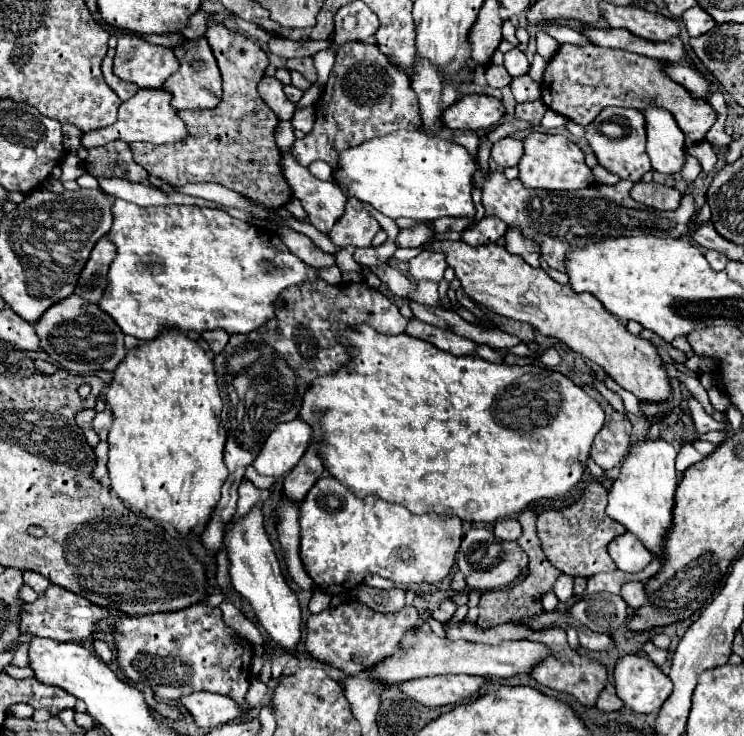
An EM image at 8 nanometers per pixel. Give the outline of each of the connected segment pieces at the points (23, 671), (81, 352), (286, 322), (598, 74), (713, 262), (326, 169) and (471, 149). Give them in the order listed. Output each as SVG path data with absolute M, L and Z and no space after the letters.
M11 664L5 668L5 672L15 679L24 679L34 676L34 671L28 666L20 668Z
M70 295L68 299L56 303L56 307L50 307L40 317L40 323L34 323L34 329L40 337L42 351L46 351L58 367L76 375L92 375L102 369L114 371L126 355L124 333L114 319L78 295Z
M326 281L300 283L300 287L288 287L288 291L284 291L284 295L280 295L280 299L284 299L284 303L288 303L288 307L280 307L280 311L276 311L276 319L270 319L266 323L266 327L258 327L256 331L252 331L252 335L230 335L230 341L226 343L224 351L214 357L214 369L216 369L216 377L218 377L220 397L224 403L222 413L220 413L222 425L226 429L224 463L230 473L228 473L226 483L222 485L222 497L216 503L216 515L212 517L212 521L206 525L206 529L202 533L204 547L210 553L216 553L222 547L224 525L236 513L238 485L244 477L244 471L256 459L264 441L274 431L276 423L286 423L286 421L292 421L298 417L302 397L308 391L314 373L324 375L324 373L330 373L332 369L338 369L340 365L348 363L346 349L340 343L336 343L336 339L334 339L336 331L346 329L348 325L366 321L372 327L380 325L380 333L394 333L394 329L396 329L396 333L404 333L404 329L410 321L400 315L398 307L386 295L370 289L364 281L362 283L340 283L340 285L330 285Z
M570 45L558 47L552 63L548 61L542 79L542 103L548 109L564 115L566 119L586 127L606 107L664 107L672 113L678 127L686 135L686 145L704 141L704 135L716 121L716 113L710 103L694 99L688 91L674 83L658 65L656 59L628 53L622 49L604 49L596 45Z
M706 251L704 255L712 267L712 271L724 271L726 269L726 263L728 263L728 257L720 255L718 251Z
M314 161L310 163L310 173L322 181L332 181L332 167L324 161Z
M456 133L452 137L452 143L462 143L462 147L476 159L476 153L478 153L478 135L474 135L474 133Z

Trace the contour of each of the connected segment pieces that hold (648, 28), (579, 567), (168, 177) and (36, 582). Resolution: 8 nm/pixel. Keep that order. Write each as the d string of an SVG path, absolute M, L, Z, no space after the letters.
M602 3L604 9L602 17L608 21L610 27L628 29L630 33L654 41L664 43L672 37L680 37L680 25L672 17L664 17L660 13L650 13L640 5L626 5L618 7L612 3Z
M596 481L590 483L582 497L564 509L550 509L538 515L538 537L542 541L542 549L550 563L570 577L592 577L602 571L616 571L612 557L608 555L608 543L622 535L626 529L620 523L614 523L606 515L606 497L608 491Z
M208 21L206 23L206 33L204 37L208 39L214 57L218 61L218 67L222 71L222 79L224 79L224 95L222 101L208 111L178 111L180 119L186 123L188 127L188 139L182 139L180 143L172 143L172 145L150 145L150 143L130 143L132 155L136 159L136 163L140 167L144 167L150 175L162 179L164 183L170 185L186 185L186 183L204 183L204 181L214 181L220 183L248 199L254 199L266 207L278 209L282 205L286 205L290 201L290 187L282 175L280 169L280 149L274 141L274 131L278 127L278 117L274 115L274 111L260 99L256 87L260 83L260 79L264 77L264 69L268 67L268 55L260 49L258 43L254 43L252 39L244 37L238 31L230 31L228 27L224 27L224 23L214 23Z
M24 571L24 583L30 585L38 595L44 595L44 591L48 589L50 581L38 573L32 573L32 571Z

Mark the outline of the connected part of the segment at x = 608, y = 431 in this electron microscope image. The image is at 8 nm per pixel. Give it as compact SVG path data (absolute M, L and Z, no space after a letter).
M584 387L584 391L588 391L588 395L592 395L606 413L606 423L600 429L600 433L594 437L590 457L596 461L596 465L608 471L612 467L618 467L622 459L628 455L632 425L626 419L626 415L612 409L612 405L596 389Z

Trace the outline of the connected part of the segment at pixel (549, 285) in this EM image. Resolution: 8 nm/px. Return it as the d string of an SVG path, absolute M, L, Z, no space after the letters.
M432 241L426 245L428 251L446 253L448 265L462 281L462 289L478 305L508 319L530 323L542 335L566 343L572 351L600 365L622 389L634 393L640 403L662 403L672 397L670 375L658 349L650 341L632 335L594 295L574 293L570 285L552 281L544 269L530 267L522 257L508 253L496 243L472 247L464 241Z

